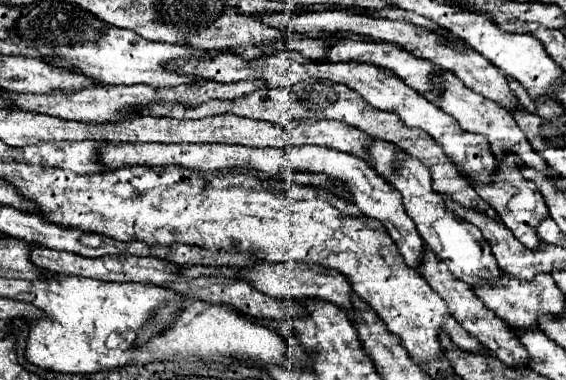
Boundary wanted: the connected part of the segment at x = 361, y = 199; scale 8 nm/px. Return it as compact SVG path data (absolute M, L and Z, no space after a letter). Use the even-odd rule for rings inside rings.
M104 144L98 150L98 162L106 166L106 170L118 170L122 166L168 166L178 164L186 166L188 170L250 170L264 178L286 178L298 172L312 172L312 174L324 174L332 182L342 182L348 190L352 202L366 214L368 218L380 220L386 230L390 232L392 240L396 242L400 254L404 256L406 264L410 268L420 270L420 258L422 258L422 238L418 236L418 230L404 212L402 196L398 190L394 190L382 176L374 174L374 168L370 168L362 158L338 152L332 148L322 146L286 146L286 148L248 148L248 146L234 146L234 144L178 144L178 146L162 146L162 144L124 144L124 146L112 146Z

